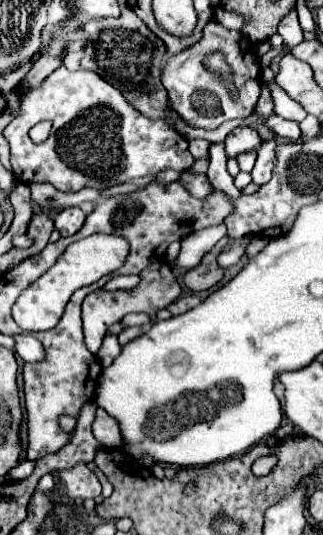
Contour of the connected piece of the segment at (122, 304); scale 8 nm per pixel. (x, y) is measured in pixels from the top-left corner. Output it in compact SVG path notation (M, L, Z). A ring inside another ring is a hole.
M155 262L155 264L147 266L147 270L141 272L139 286L133 288L131 292L125 292L125 290L115 290L115 292L95 290L83 302L83 332L85 332L85 346L87 346L87 350L91 354L97 354L109 324L119 322L129 312L145 312L155 322L157 320L155 318L157 310L167 308L171 302L175 302L179 298L179 294L181 294L181 288L179 288L175 276L171 274L171 268L167 264L163 264L163 262Z

